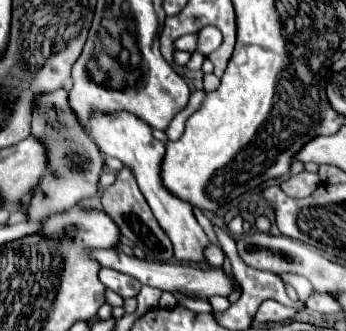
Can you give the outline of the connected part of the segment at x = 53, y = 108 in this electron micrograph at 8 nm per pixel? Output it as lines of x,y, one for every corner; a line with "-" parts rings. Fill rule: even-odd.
56,90
35,97
31,118
31,136
45,140
49,148
49,172
41,184
33,190
31,204
25,206
29,222
41,222
51,214
63,212
79,204
83,198
93,198
99,192
99,176
105,166
105,156
93,142
91,134
77,124
77,116
69,112
69,97
66,90

